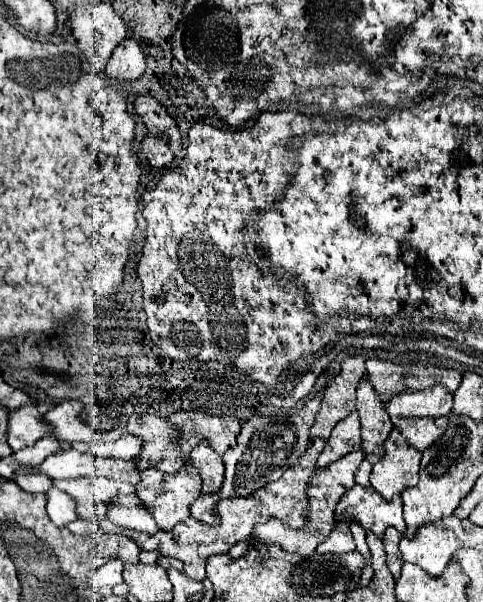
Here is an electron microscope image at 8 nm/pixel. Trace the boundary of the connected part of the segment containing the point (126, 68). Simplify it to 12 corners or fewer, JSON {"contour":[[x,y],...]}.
{"contour":[[127,38],[107,60],[109,78],[137,80],[145,56]]}

